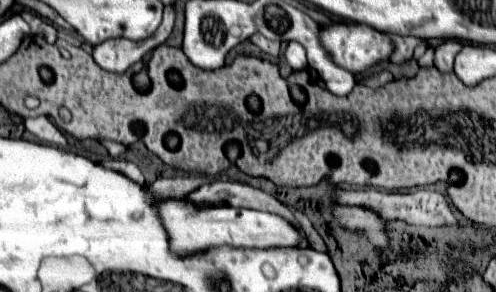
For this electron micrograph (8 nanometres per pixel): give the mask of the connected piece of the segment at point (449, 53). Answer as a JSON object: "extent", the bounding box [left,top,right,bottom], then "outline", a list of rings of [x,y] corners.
{"extent":[434,39,464,71],"outline":[[[446,39],[446,41],[442,41],[442,43],[436,47],[434,65],[436,65],[440,71],[452,71],[454,57],[458,55],[458,51],[460,51],[462,47],[464,47],[462,41],[456,41],[456,39]]]}

